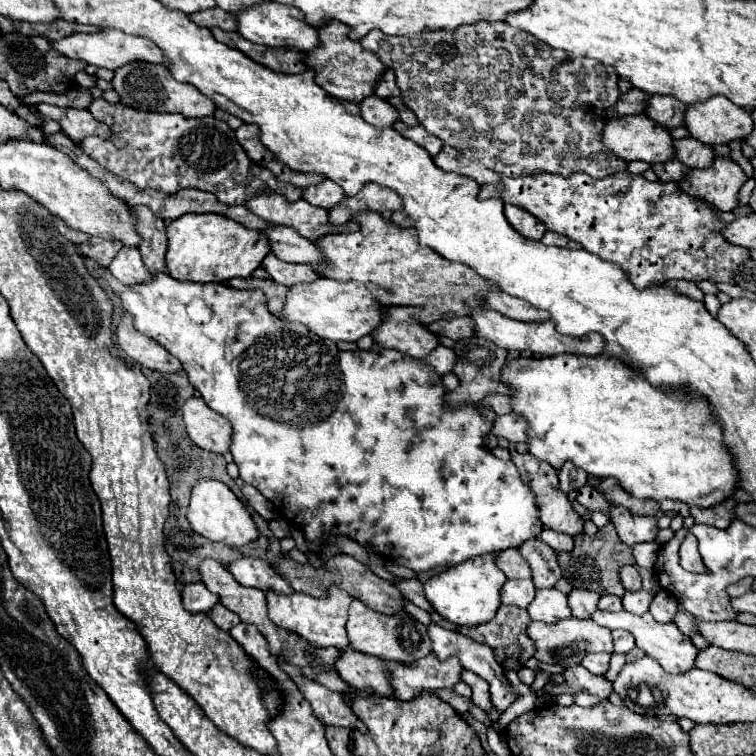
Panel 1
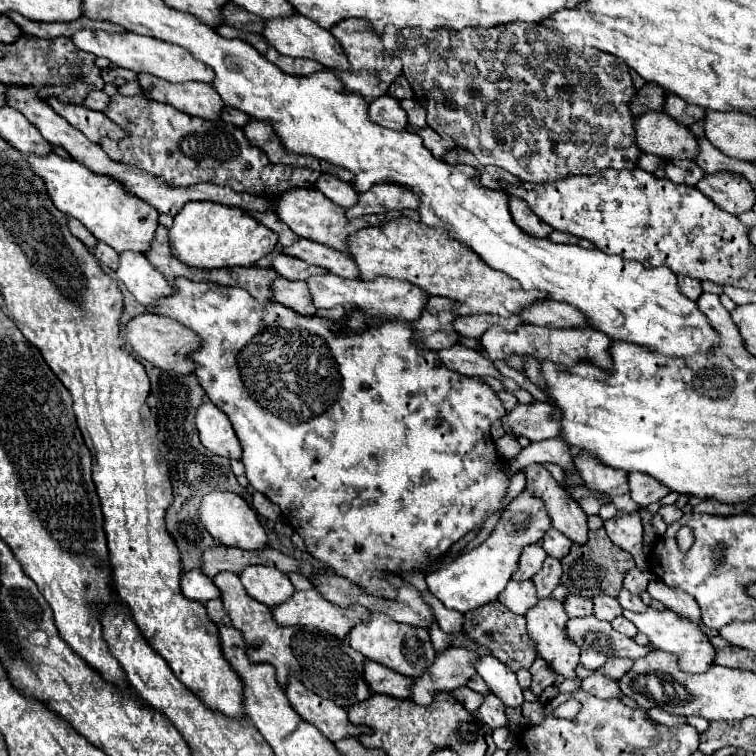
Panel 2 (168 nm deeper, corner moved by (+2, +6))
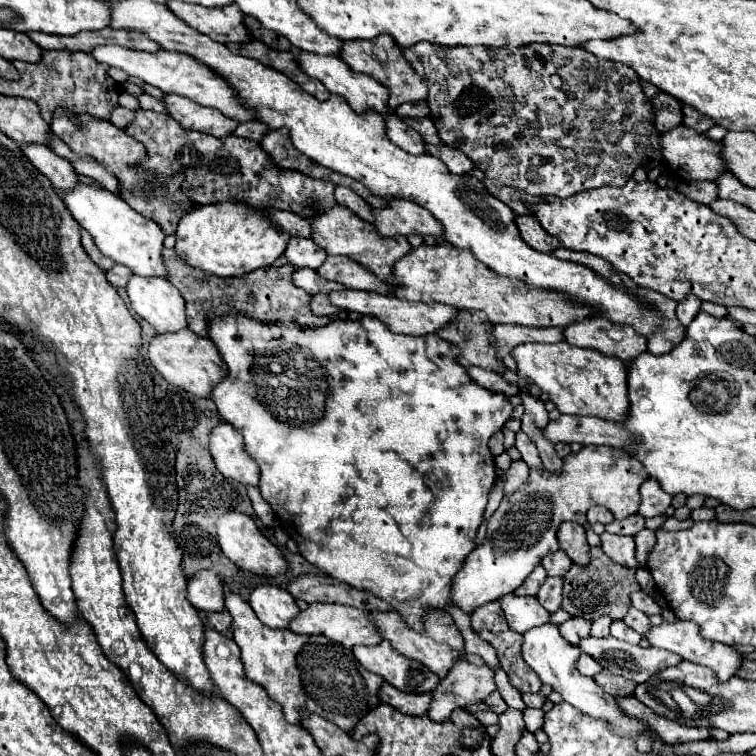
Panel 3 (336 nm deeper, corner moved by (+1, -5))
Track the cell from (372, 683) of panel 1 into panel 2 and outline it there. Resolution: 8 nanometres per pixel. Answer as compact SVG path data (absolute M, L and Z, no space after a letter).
M365 660L365 670L363 670L363 678L369 684L371 692L379 692L379 694L387 694L393 698L409 698L409 686L411 686L411 678L401 676L393 670L389 670L383 664Z

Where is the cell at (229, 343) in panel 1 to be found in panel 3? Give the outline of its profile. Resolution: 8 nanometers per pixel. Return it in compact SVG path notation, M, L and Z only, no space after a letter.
M232 315L210 319L210 339L216 343L222 359L228 365L228 377L212 391L212 399L222 415L244 437L246 451L260 465L260 491L268 505L278 513L286 533L296 541L300 555L324 571L326 575L344 581L356 589L370 591L398 611L414 631L424 631L422 611L426 607L450 607L450 587L454 575L462 569L464 559L476 547L476 533L484 519L488 493L496 481L494 457L488 451L488 439L502 429L512 415L512 403L502 393L478 387L466 369L456 361L458 347L446 343L438 335L398 335L392 333L380 319L362 317L360 321L332 321L324 327L302 327L296 323L262 323Z

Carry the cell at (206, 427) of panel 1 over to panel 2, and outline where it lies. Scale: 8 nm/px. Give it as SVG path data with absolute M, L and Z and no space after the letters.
M203 402L197 408L195 424L199 430L201 444L213 454L225 458L241 458L241 446L229 418L211 402Z

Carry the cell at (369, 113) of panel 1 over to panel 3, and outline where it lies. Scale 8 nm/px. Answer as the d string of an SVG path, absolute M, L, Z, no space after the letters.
M396 115L386 117L386 133L388 133L388 139L404 151L408 151L412 155L426 153L426 143L422 141L420 133L416 129L408 127L400 117L396 117Z

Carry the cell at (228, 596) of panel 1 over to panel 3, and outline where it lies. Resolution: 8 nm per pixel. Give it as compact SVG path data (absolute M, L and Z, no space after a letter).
M226 593L226 609L232 615L234 641L242 651L246 677L262 685L268 695L284 707L286 721L300 725L302 709L316 713L344 731L352 731L356 723L374 707L380 705L378 691L384 679L364 669L354 659L352 649L346 649L318 635L298 635L288 629L270 629L250 611L248 601L236 593Z

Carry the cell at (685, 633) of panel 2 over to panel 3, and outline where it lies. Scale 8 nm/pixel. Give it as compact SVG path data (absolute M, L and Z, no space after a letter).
M674 621L674 623L662 623L660 627L652 627L650 633L646 635L646 639L650 641L650 645L672 651L672 653L680 655L684 661L692 661L692 663L706 665L706 667L714 669L716 675L718 675L718 681L726 681L726 679L734 677L738 667L742 665L742 655L734 647L702 639L702 635L698 631L698 625L690 623L690 621Z

